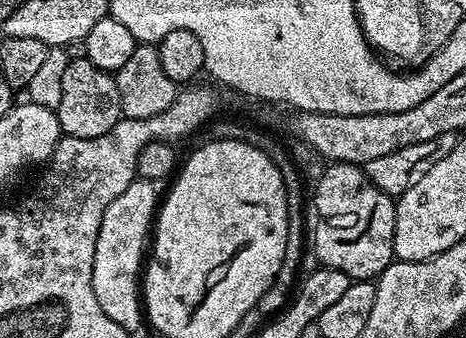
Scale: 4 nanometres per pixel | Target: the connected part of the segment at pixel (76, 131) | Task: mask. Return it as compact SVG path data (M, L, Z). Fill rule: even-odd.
M84 58L70 59L63 74L63 94L59 97L59 106L55 110L59 118L62 133L71 138L99 138L99 134L107 134L111 126L115 126L123 118L119 106L119 86L116 75L99 70L90 60Z

